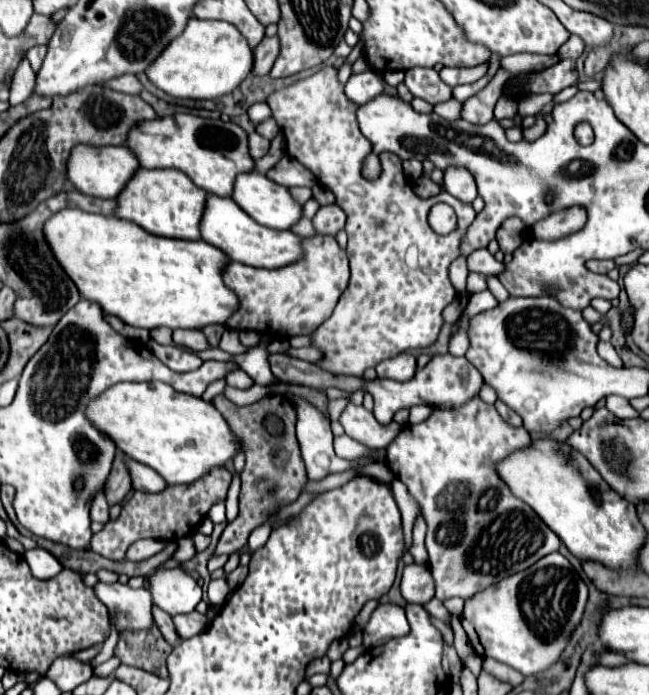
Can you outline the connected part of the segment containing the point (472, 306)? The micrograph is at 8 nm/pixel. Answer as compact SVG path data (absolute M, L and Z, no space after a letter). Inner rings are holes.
M484 290L480 294L472 294L470 296L470 302L468 302L464 314L466 316L476 316L476 314L480 314L484 310L490 310L490 308L496 308L496 306L498 306L496 298L488 290Z

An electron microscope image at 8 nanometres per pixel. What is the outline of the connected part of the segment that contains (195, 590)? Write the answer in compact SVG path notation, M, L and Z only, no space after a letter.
M180 568L158 570L150 578L150 584L154 604L166 610L170 616L188 614L202 600L202 588L198 582Z

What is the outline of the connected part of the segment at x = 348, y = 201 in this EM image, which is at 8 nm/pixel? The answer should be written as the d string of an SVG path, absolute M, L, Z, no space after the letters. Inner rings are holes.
M328 66L312 74L310 78L298 80L288 88L276 90L268 98L268 106L272 110L274 120L284 132L286 150L292 158L302 162L322 186L332 190L336 196L336 204L342 206L346 212L346 232L348 232L348 260L350 260L350 284L342 292L332 316L322 322L312 334L312 346L318 348L324 358L316 360L314 364L334 376L356 376L360 378L366 368L376 368L382 360L394 358L406 350L424 350L438 340L442 330L444 308L456 298L456 288L450 282L448 268L460 256L460 244L466 236L466 228L474 222L476 212L472 204L462 204L462 200L450 196L448 192L440 192L432 198L420 198L406 182L408 178L402 172L400 158L382 152L382 174L374 180L362 176L362 164L366 156L372 152L372 144L362 136L358 122L356 122L356 104L344 96L344 86L336 78L336 68ZM446 202L456 210L458 228L446 236L436 234L428 226L428 210L438 204Z

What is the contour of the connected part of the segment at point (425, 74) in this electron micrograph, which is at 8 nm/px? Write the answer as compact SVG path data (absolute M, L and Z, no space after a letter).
M412 68L406 72L404 84L412 92L412 96L422 98L430 104L438 104L442 100L452 98L452 88L444 84L436 70L432 68Z

